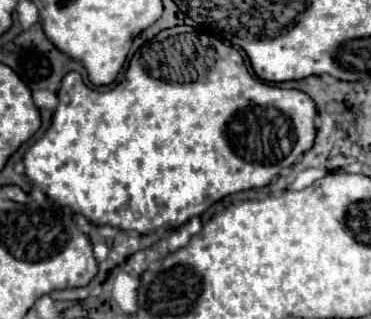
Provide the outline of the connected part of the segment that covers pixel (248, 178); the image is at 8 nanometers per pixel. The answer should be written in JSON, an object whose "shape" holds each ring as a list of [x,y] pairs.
{"shape":[[[175,26],[175,28],[167,28],[161,30],[155,38],[147,40],[133,56],[131,62],[127,66],[125,72],[125,80],[119,82],[117,86],[113,86],[111,90],[97,91],[87,88],[83,84],[81,74],[77,72],[69,72],[65,74],[65,78],[61,80],[61,86],[57,90],[57,98],[59,104],[55,108],[51,126],[47,128],[45,136],[39,138],[35,144],[29,146],[29,150],[23,156],[23,164],[25,164],[25,176],[29,178],[29,182],[37,188],[41,188],[53,202],[61,204],[61,206],[69,206],[71,210],[75,210],[77,214],[83,214],[89,222],[93,222],[95,226],[101,224],[109,224],[121,230],[137,230],[141,234],[157,228],[157,226],[165,226],[165,228],[179,228],[183,226],[189,218],[193,216],[201,216],[213,202],[221,200],[223,196],[235,194],[235,192],[243,192],[243,190],[251,190],[251,188],[263,188],[267,186],[275,176],[279,176],[281,166],[289,168],[293,166],[293,162],[307,152],[313,142],[315,142],[315,104],[313,100],[301,92],[301,90],[285,90],[285,88],[277,88],[277,86],[269,86],[263,80],[259,80],[257,76],[249,74],[241,54],[233,48],[223,44],[219,38],[209,36],[197,28],[191,26]]]}

